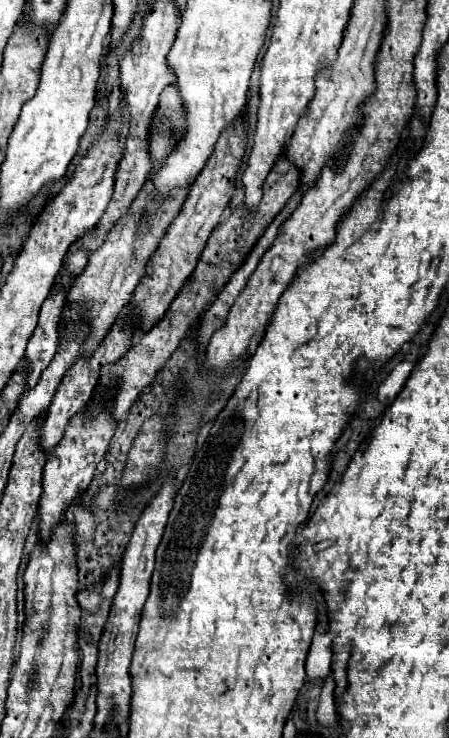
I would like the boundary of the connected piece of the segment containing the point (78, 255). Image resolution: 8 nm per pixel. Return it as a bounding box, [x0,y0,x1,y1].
[67,249,87,273]

